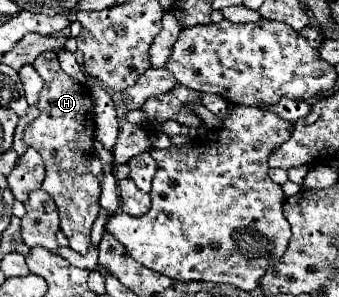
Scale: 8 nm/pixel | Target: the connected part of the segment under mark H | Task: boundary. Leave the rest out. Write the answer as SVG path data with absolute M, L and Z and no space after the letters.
M42 52L34 60L34 68L44 80L38 110L40 116L30 122L24 132L24 142L32 146L46 164L46 178L42 188L52 196L60 214L60 230L68 238L68 246L86 254L90 246L90 230L100 212L100 180L92 176L90 162L94 158L93 102L89 89L70 78L58 64L54 52Z

